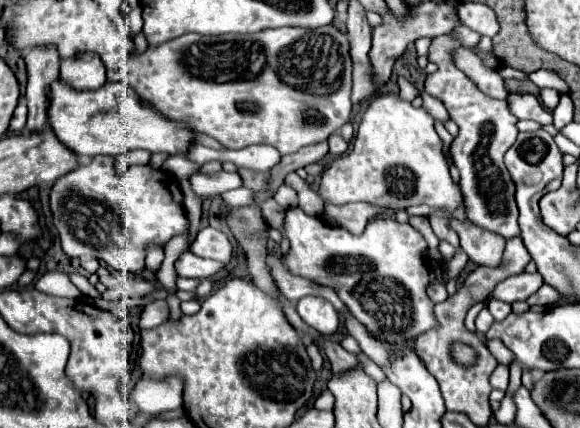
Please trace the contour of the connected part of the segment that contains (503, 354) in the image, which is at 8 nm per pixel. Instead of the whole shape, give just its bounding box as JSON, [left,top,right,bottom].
[486,340,514,364]

